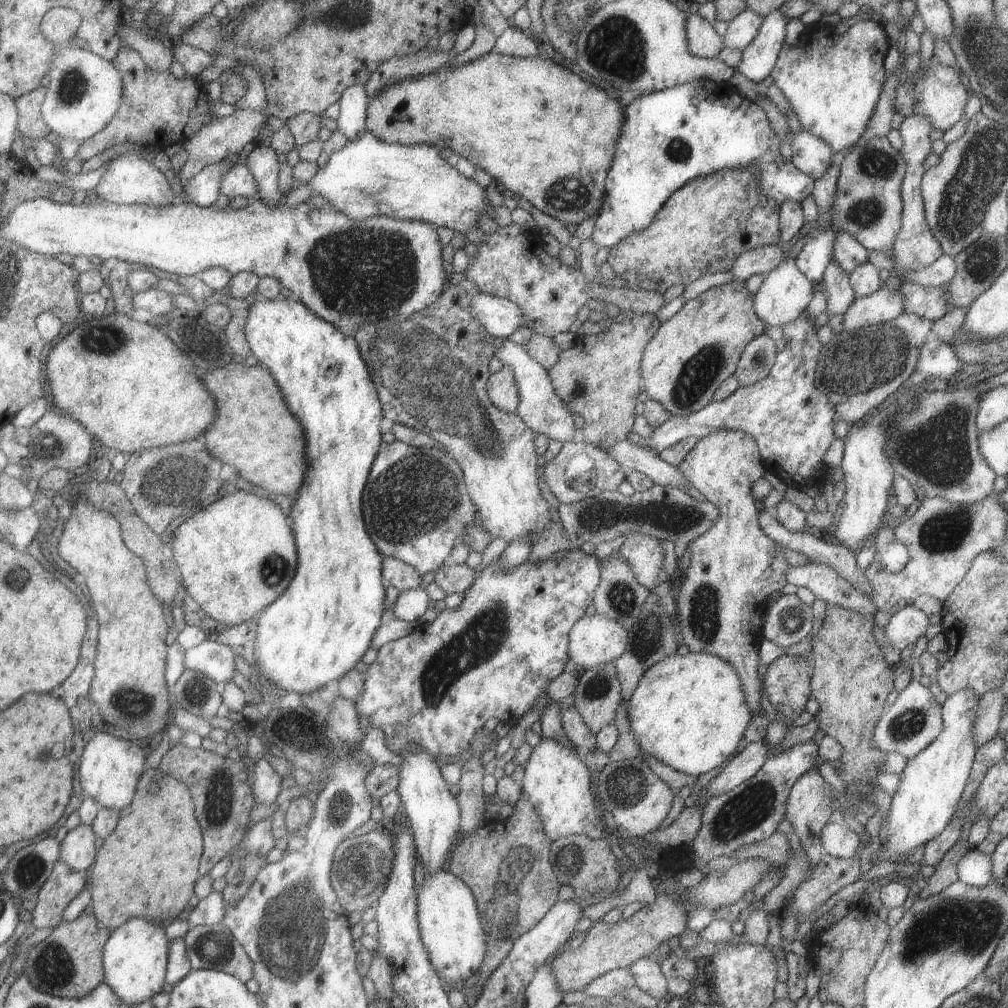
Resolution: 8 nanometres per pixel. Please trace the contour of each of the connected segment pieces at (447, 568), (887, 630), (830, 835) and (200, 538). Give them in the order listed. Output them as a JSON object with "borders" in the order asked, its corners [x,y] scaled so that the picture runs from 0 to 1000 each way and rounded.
{"borders":[[[[445,556],[432,565],[430,576],[441,589],[459,590],[469,577],[472,568],[469,564],[465,564],[461,559],[452,561]]],[[[894,599],[877,621],[878,637],[890,647],[902,643],[917,629],[920,618],[920,610],[908,600]]],[[[829,811],[814,822],[815,845],[828,851],[841,852],[853,845],[853,831]]],[[[241,485],[215,494],[180,518],[171,528],[171,544],[166,549],[177,562],[180,588],[188,590],[207,613],[224,620],[256,611],[285,583],[295,562],[291,530],[277,502]]]]}

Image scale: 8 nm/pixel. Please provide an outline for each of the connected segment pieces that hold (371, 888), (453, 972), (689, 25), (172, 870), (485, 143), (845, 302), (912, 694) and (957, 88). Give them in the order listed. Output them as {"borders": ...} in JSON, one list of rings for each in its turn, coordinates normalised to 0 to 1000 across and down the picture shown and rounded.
{"borders":[[[[373,823],[350,831],[340,832],[332,840],[325,872],[332,887],[332,898],[343,906],[359,906],[366,899],[372,899],[385,872],[390,851],[389,835],[385,827]]],[[[442,861],[429,868],[422,868],[413,890],[416,929],[427,957],[439,979],[455,979],[457,973],[475,962],[482,943],[482,927],[469,886]]],[[[682,12],[680,21],[681,41],[684,47],[684,52],[689,56],[700,59],[709,59],[711,54],[717,47],[717,37],[707,29],[707,25],[695,18],[691,13]]],[[[145,762],[135,780],[135,788],[126,801],[119,804],[116,821],[107,829],[97,843],[97,850],[90,862],[90,899],[93,901],[99,920],[117,922],[126,912],[144,910],[148,913],[170,913],[178,910],[186,900],[186,893],[192,887],[196,870],[196,857],[200,846],[200,827],[191,810],[192,800],[188,783],[179,774],[160,766],[160,763]]],[[[487,50],[456,65],[443,63],[432,71],[385,83],[365,98],[362,123],[372,137],[383,142],[446,147],[451,154],[483,171],[490,181],[496,181],[504,192],[518,194],[559,223],[572,224],[594,210],[618,106],[560,64],[535,56],[518,58]]],[[[826,255],[820,261],[814,279],[819,290],[817,309],[823,314],[827,312],[836,312],[849,294],[844,288],[841,272]]],[[[903,676],[895,685],[891,686],[891,689],[883,700],[880,700],[873,708],[871,715],[868,717],[865,726],[864,740],[872,743],[877,747],[890,747],[902,754],[906,752],[915,742],[918,742],[935,723],[934,699],[928,695],[926,688],[915,681],[912,676]]],[[[894,54],[891,58],[891,72],[889,73],[889,84],[885,95],[885,107],[892,111],[896,117],[902,114],[916,114],[922,118],[925,127],[938,131],[943,127],[955,115],[955,107],[960,100],[958,86],[953,79],[952,71],[948,65],[937,65],[932,63],[928,55],[922,58],[917,67],[906,71],[904,77],[900,77],[896,61],[898,56]]]]}

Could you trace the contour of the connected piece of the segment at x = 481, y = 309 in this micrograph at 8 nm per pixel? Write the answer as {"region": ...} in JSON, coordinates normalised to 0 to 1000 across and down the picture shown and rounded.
{"region":[[[473,291],[467,294],[466,307],[468,313],[477,320],[477,323],[488,333],[494,335],[503,335],[509,331],[515,323],[520,323],[520,313],[518,308],[506,298],[483,291]]]}

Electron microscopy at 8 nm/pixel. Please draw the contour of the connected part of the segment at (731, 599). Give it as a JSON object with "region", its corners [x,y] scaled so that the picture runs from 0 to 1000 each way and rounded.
{"region":[[[715,426],[708,430],[703,430],[698,434],[690,437],[689,442],[680,451],[680,454],[673,460],[674,466],[678,469],[678,472],[681,472],[681,475],[684,477],[685,482],[690,484],[707,502],[707,504],[712,506],[712,512],[710,517],[705,521],[703,526],[699,527],[696,531],[693,531],[691,534],[688,534],[685,537],[681,546],[684,548],[684,563],[680,565],[678,569],[678,577],[674,581],[674,586],[670,592],[671,599],[671,612],[669,613],[671,623],[676,629],[678,634],[678,639],[681,640],[684,646],[688,648],[701,648],[704,650],[714,651],[717,655],[720,655],[725,662],[731,667],[736,681],[736,686],[738,687],[738,696],[742,700],[745,708],[747,705],[755,703],[753,700],[753,672],[751,671],[751,661],[752,659],[752,643],[754,636],[758,633],[756,628],[756,611],[760,609],[761,604],[761,595],[763,590],[766,587],[772,585],[775,586],[775,583],[779,581],[780,573],[779,568],[783,563],[783,559],[781,555],[777,552],[776,546],[772,543],[772,540],[765,536],[752,521],[752,498],[749,497],[747,491],[745,490],[746,480],[752,475],[758,472],[758,459],[756,458],[755,451],[752,447],[751,439],[749,436],[740,429],[734,427],[723,427]]]}

